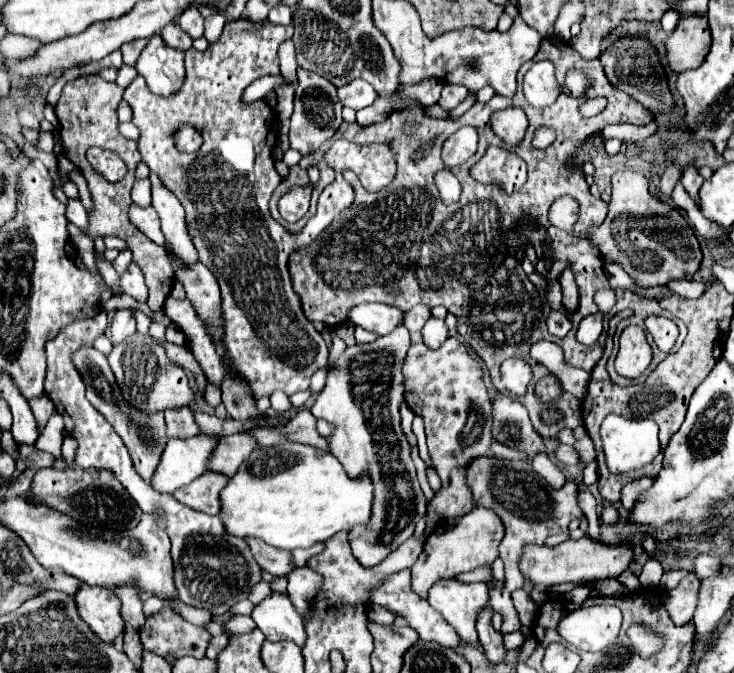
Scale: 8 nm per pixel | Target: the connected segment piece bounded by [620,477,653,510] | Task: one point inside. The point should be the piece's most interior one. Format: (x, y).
(629, 493)

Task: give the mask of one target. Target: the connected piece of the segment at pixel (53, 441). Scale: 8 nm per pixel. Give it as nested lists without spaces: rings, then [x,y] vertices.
[[[55,411],[35,444],[37,449],[54,455],[54,469],[70,469],[72,467],[72,465],[68,465],[64,461],[64,457],[61,454],[61,445],[64,439],[63,431],[63,417]]]

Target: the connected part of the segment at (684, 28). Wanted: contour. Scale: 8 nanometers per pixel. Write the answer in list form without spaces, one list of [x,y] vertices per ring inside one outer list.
[[[694,15],[678,21],[666,41],[666,63],[672,71],[682,73],[696,69],[708,55],[710,27],[704,15]]]

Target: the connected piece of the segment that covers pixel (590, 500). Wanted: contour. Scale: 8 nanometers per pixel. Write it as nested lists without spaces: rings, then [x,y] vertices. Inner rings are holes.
[[[579,491],[578,504],[588,522],[588,534],[593,541],[600,541],[601,522],[596,509],[596,499],[588,491]]]

